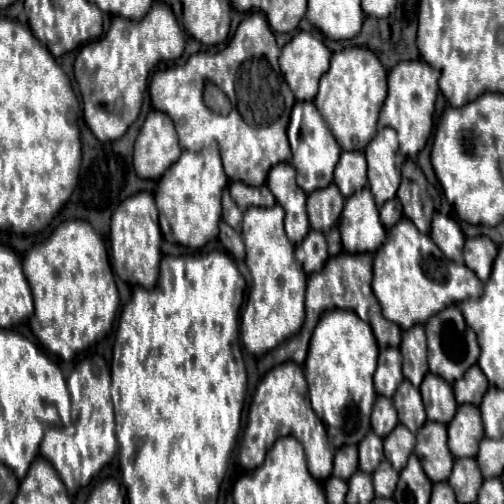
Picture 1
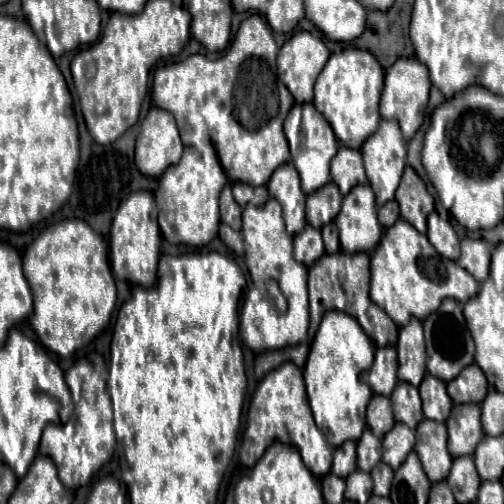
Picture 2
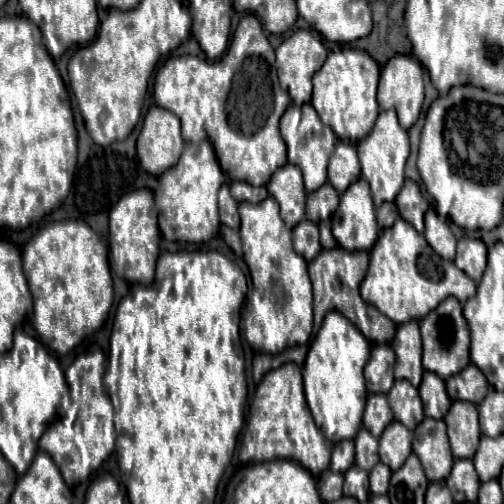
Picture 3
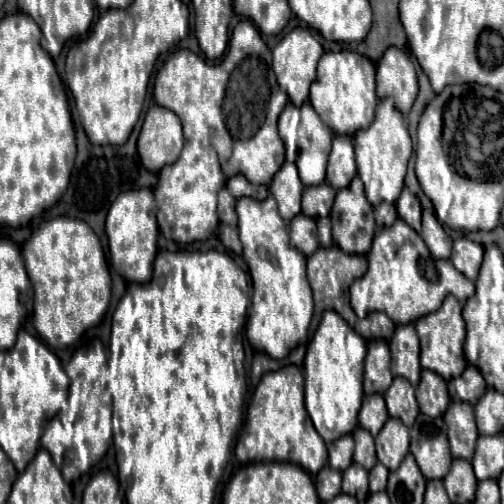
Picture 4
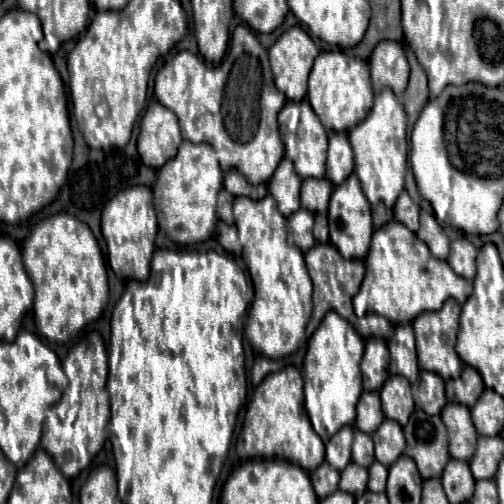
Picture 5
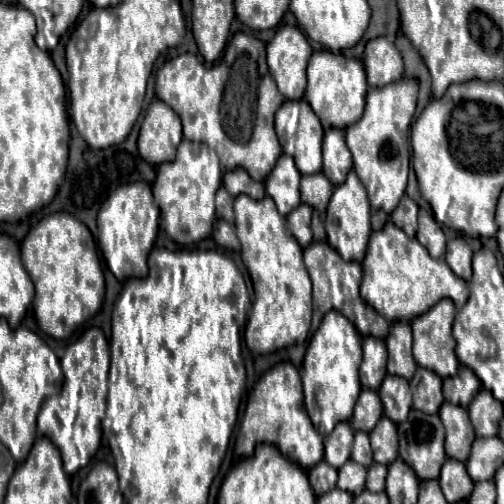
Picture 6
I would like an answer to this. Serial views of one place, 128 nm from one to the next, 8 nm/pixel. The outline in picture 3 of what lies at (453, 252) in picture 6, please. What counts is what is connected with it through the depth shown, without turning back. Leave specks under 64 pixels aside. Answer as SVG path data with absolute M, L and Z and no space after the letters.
M460 238L454 264L474 282L480 282L480 276L486 268L486 244L478 238Z

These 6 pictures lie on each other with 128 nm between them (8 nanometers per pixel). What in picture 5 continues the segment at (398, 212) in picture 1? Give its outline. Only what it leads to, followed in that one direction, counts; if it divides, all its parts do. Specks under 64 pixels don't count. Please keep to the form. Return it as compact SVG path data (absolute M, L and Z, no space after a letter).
M378 204L372 208L372 222L374 222L374 228L380 228L384 226L386 222L390 222L394 218L392 210L390 208L384 208L384 204Z

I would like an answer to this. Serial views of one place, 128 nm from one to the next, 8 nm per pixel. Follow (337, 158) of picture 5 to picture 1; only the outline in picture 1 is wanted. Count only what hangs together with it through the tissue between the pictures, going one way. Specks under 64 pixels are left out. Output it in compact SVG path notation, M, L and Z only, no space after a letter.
M342 152L334 172L334 184L340 188L342 196L348 198L352 192L366 186L366 164L364 152Z

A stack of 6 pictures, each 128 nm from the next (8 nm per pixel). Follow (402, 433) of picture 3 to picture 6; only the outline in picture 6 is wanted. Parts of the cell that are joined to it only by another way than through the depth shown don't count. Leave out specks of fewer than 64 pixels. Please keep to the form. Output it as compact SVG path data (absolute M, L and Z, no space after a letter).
M382 416L376 428L370 432L370 442L376 462L390 464L396 460L396 424L392 420Z

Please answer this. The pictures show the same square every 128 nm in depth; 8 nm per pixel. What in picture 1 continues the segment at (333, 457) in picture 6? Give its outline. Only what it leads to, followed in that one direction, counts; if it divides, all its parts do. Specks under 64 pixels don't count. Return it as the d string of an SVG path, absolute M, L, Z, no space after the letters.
M346 444L336 450L334 456L334 474L342 480L348 480L358 470L358 448L354 444Z

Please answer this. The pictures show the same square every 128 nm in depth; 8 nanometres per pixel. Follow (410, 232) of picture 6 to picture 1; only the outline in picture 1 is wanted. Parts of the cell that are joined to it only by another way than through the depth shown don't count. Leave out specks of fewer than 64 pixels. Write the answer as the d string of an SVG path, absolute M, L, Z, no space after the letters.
M406 160L401 168L401 183L398 188L398 200L402 202L404 216L410 218L416 228L424 234L430 230L435 211L434 201L428 194L428 182L414 160Z

